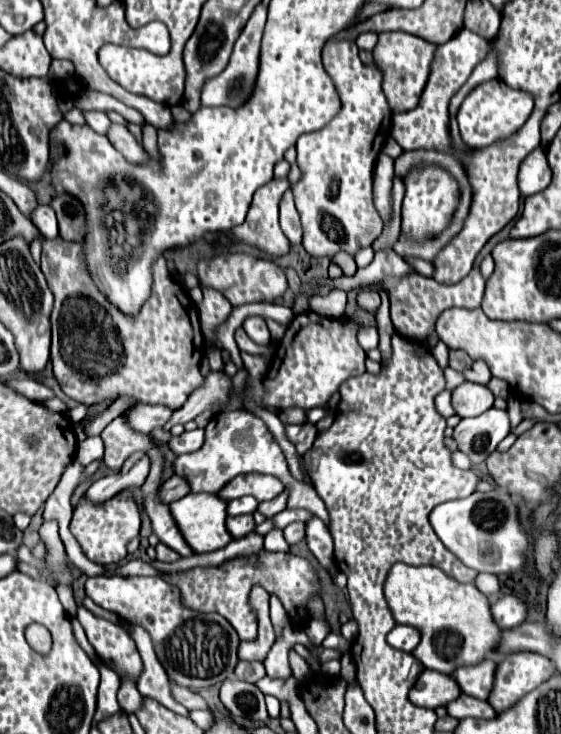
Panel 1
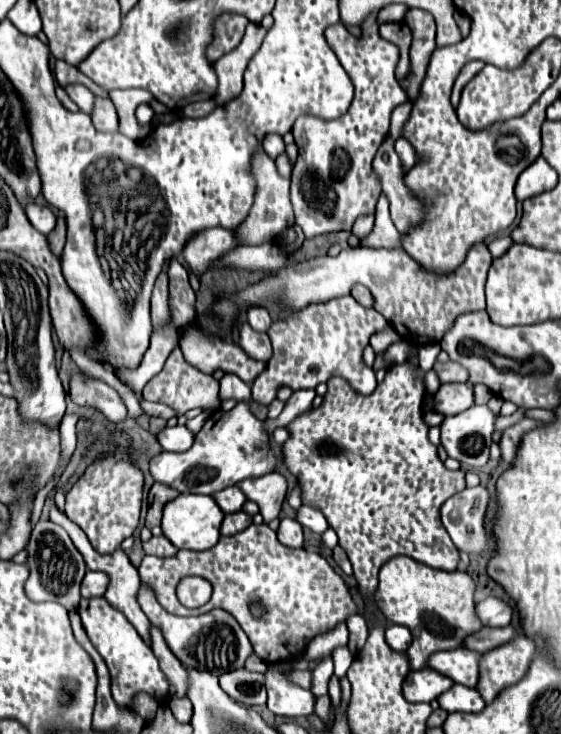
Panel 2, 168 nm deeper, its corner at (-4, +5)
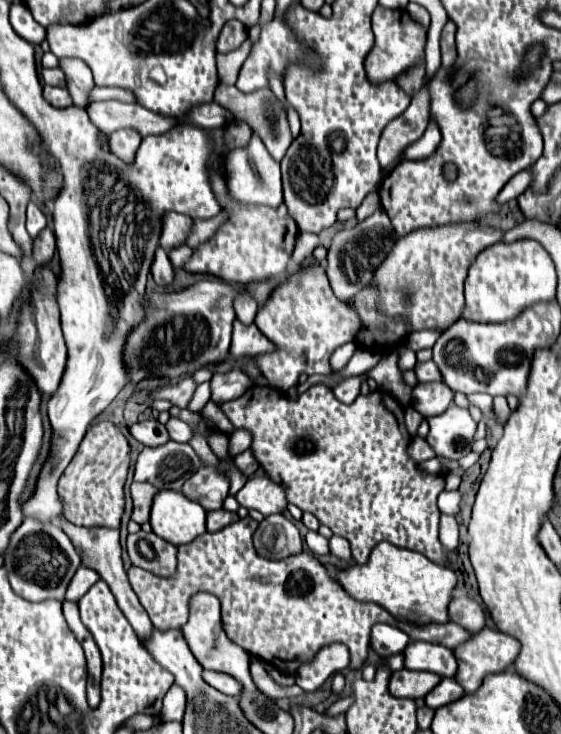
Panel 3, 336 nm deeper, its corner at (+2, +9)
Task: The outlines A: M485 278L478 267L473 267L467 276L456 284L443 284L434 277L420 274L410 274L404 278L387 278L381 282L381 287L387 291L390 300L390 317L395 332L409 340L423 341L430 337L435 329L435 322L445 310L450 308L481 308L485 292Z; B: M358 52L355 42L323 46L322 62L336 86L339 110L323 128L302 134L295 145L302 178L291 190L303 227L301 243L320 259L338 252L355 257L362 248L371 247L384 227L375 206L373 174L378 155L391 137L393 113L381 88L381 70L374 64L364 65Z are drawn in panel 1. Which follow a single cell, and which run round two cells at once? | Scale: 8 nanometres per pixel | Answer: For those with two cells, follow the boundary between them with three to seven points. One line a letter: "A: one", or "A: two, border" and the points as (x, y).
A: one
B: one

